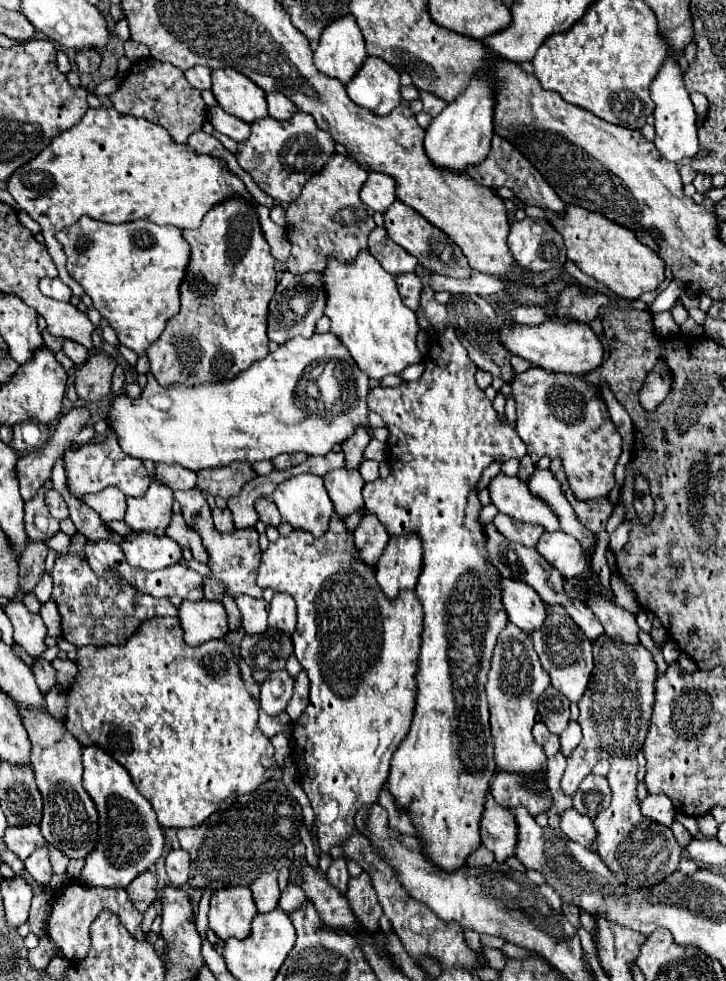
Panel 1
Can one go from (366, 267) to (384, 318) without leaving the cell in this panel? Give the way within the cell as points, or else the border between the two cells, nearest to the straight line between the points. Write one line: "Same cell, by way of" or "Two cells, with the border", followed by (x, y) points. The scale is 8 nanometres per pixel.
Same cell, by way of (375, 293)

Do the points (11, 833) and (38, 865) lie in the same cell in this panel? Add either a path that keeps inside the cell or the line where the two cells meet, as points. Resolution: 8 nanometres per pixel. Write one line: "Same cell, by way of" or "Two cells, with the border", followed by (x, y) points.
Two cells, with the border (24, 861), (28, 857), (30, 857), (30, 855), (36, 849), (46, 846)

